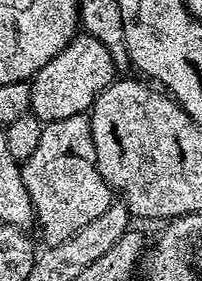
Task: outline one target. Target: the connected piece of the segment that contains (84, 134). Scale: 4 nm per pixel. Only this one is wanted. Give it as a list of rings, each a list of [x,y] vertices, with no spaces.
[[[86,113],[71,115],[68,119],[56,119],[43,124],[40,144],[36,146],[36,151],[32,159],[21,162],[22,178],[24,187],[28,187],[28,195],[32,199],[34,208],[34,219],[37,228],[42,228],[42,237],[46,240],[47,246],[64,243],[80,227],[88,227],[92,219],[97,219],[104,215],[104,211],[112,204],[112,190],[98,170],[96,161],[96,147],[92,143],[92,127],[90,118]]]

